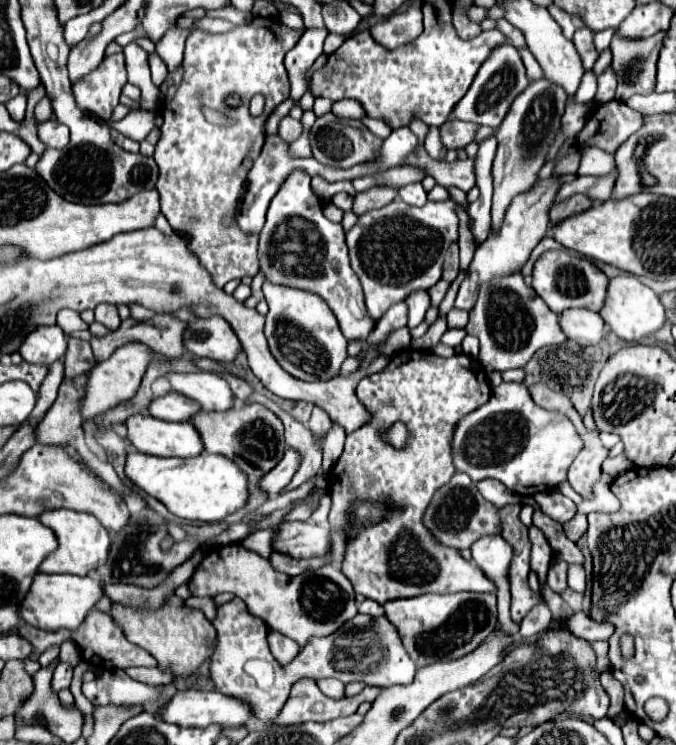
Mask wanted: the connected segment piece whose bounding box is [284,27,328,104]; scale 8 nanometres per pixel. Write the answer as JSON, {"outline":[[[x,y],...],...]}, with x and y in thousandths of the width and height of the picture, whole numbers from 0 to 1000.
{"outline":[[[453,39],[444,55],[435,66],[422,74],[420,87],[429,109],[429,128],[441,128],[441,140],[445,130],[454,122],[451,99],[464,86],[464,82],[476,74],[479,52],[485,47],[485,39]]]}

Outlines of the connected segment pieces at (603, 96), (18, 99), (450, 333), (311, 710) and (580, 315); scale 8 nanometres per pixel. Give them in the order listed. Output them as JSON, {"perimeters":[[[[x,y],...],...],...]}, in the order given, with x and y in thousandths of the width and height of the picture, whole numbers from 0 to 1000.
{"perimeters":[[[[899,90],[888,103],[885,103],[885,125],[882,125],[882,136],[885,138],[896,138],[908,133],[908,122],[911,122],[911,98],[905,90]]],[[[30,125],[21,133],[9,136],[9,144],[12,144],[12,152],[15,152],[15,157],[21,162],[33,162],[36,160],[36,152],[38,152],[38,128]]],[[[663,442],[657,450],[654,450],[654,460],[666,463],[666,466],[675,466],[683,460],[683,455],[689,452],[689,444],[686,442]]],[[[444,911],[432,919],[429,938],[423,941],[414,962],[408,962],[408,973],[441,973],[453,968],[491,968],[497,962],[512,962],[527,957],[536,942],[553,942],[562,930],[556,922],[541,921],[530,933],[488,938],[482,936],[464,911]]],[[[837,415],[828,420],[828,439],[834,450],[858,463],[882,463],[893,450],[896,439],[885,420],[870,415]]]]}

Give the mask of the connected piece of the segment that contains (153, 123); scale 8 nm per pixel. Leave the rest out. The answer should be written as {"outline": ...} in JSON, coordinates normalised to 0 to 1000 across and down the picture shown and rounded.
{"outline":[[[192,149],[180,162],[166,165],[169,173],[175,173],[178,179],[183,179],[186,184],[210,192],[216,187],[216,181],[228,173],[240,168],[240,154],[237,152],[222,152],[222,149]]]}

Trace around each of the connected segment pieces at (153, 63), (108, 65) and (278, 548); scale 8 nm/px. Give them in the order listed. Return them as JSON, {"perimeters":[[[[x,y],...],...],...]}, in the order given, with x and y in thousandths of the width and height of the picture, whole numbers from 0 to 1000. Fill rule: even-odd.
{"perimeters":[[[[222,71],[222,74],[219,74],[219,87],[222,87],[222,95],[225,95],[225,109],[228,109],[228,114],[237,117],[240,109],[246,106],[246,101],[249,101],[246,85],[243,85],[231,71]]],[[[182,71],[160,74],[136,98],[107,111],[107,128],[115,146],[148,162],[160,162],[186,109]]],[[[459,699],[414,702],[402,721],[402,740],[429,745],[435,750],[456,750],[479,745],[485,732],[485,710]]]]}

